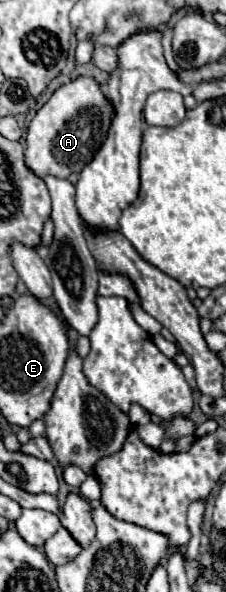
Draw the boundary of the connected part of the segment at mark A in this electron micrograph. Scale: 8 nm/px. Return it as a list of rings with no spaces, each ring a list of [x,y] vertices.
[[[81,75],[61,85],[29,123],[25,145],[27,167],[39,177],[69,177],[75,171],[79,173],[105,143],[113,117],[115,107],[93,77]]]

